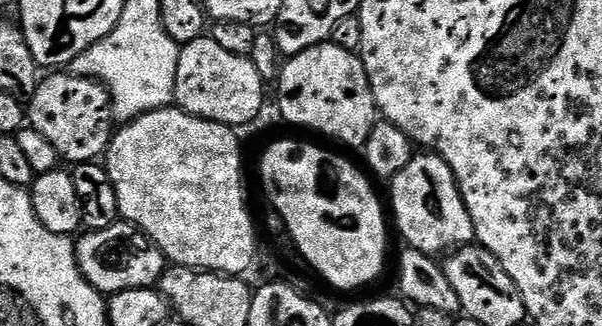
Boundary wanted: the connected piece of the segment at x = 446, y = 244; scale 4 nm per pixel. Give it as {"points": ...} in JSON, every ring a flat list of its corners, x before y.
{"points":[[434,152,416,153,409,160,409,164,405,164,405,168,401,168,401,172,397,172,397,176,390,179,389,186,391,186,389,210,390,213,391,210,395,213,395,222,399,225,399,230,403,233,403,238,407,241,406,245,410,249,420,250,422,254,439,256,458,247,472,245,476,241,473,220,465,208,457,180,447,161,440,158,438,154]]}

